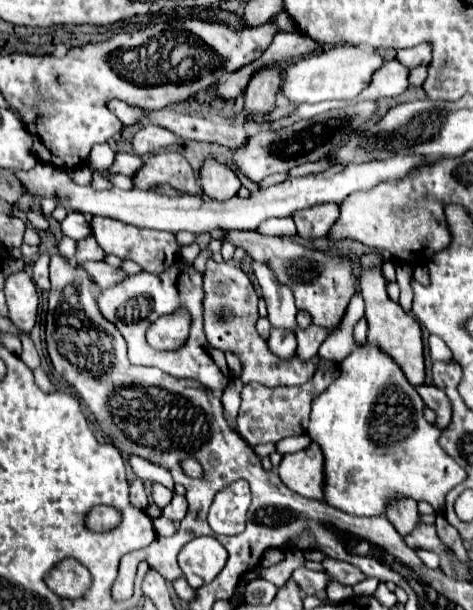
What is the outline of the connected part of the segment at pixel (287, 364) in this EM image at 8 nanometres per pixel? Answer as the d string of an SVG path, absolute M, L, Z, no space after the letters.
M208 260L204 272L204 334L208 344L222 352L234 352L240 358L242 362L240 380L244 384L258 382L276 388L276 386L300 386L308 382L314 376L322 358L316 354L310 360L300 360L294 354L290 360L278 360L278 356L274 356L270 348L266 348L266 340L262 340L256 332L258 318L260 318L258 296L254 286L250 284L248 274L236 264L226 262L216 264L214 260Z

